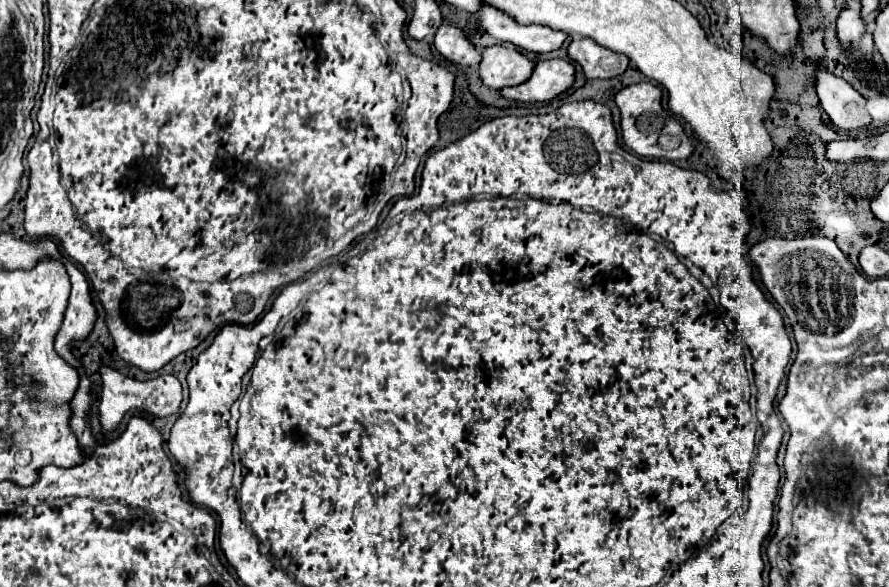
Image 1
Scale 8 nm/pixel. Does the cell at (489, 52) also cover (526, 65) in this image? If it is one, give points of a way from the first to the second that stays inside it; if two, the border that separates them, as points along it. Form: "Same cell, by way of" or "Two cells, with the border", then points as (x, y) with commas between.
Same cell, by way of (507, 58)

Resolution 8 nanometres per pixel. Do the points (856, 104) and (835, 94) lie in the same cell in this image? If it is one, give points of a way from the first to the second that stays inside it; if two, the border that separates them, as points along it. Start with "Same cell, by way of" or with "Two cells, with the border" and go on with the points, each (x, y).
Same cell, by way of (848, 97)

